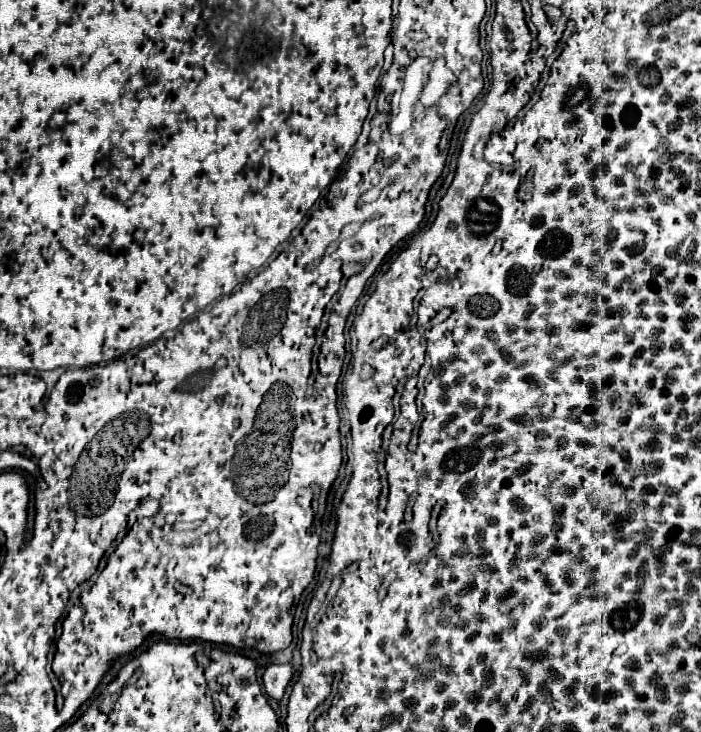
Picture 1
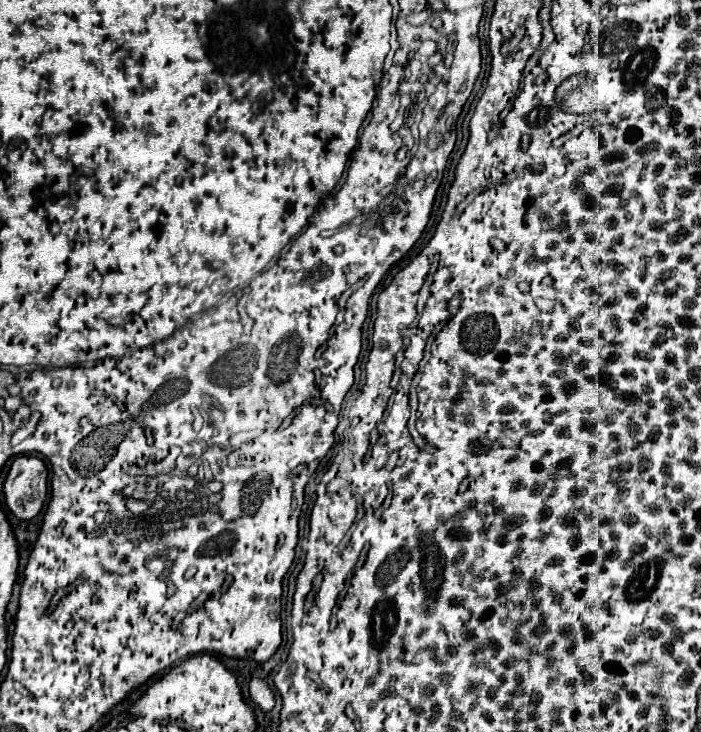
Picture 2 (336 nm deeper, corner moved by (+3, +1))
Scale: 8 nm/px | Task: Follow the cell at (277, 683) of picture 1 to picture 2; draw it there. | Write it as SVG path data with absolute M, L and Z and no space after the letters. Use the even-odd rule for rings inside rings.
M260 678L250 682L250 696L252 696L252 700L254 700L264 712L272 710L274 704L276 704L276 696L274 696L274 692L270 690L268 682L266 682L266 680L260 680Z

